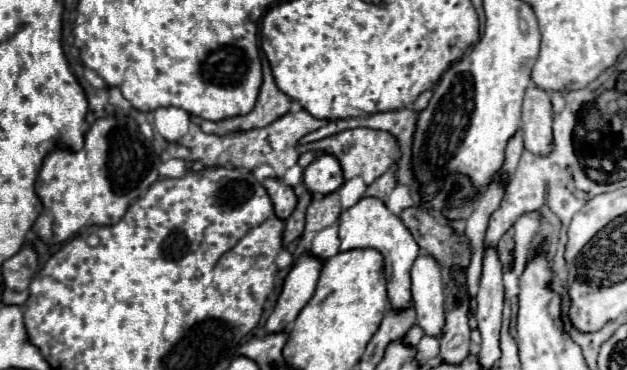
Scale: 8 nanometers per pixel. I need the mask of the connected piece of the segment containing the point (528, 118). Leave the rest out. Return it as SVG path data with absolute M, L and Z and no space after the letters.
M535 84L525 92L521 128L525 132L525 148L535 154L547 154L551 150L551 100L549 94Z

